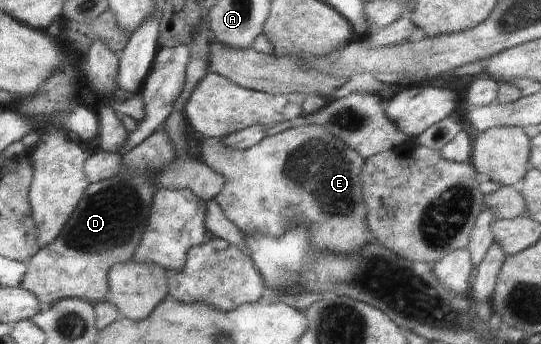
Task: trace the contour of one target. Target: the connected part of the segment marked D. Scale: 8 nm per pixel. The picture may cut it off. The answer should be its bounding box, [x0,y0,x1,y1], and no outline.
[20,131,176,305]

